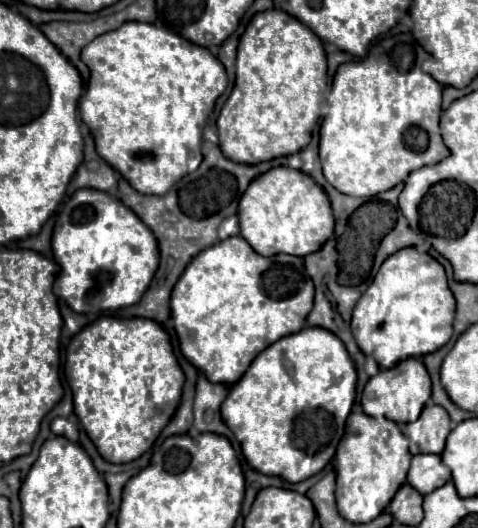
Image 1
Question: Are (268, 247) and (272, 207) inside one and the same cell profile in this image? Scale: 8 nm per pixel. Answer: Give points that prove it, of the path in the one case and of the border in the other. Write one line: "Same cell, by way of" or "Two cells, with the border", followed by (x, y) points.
Same cell, by way of (270, 233)

